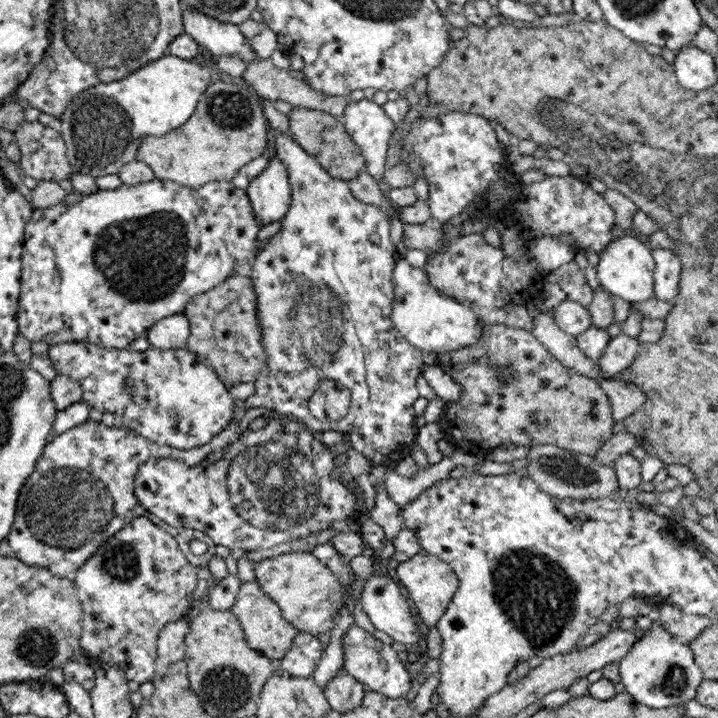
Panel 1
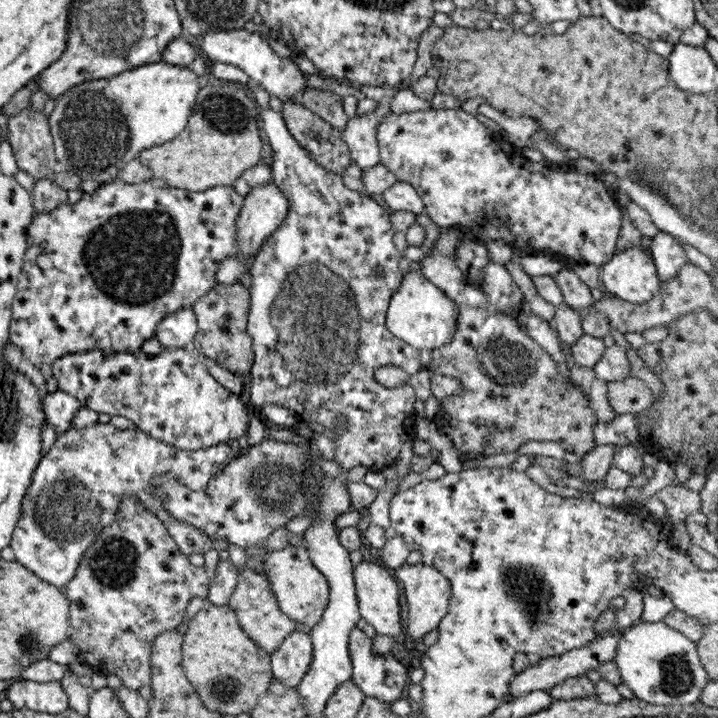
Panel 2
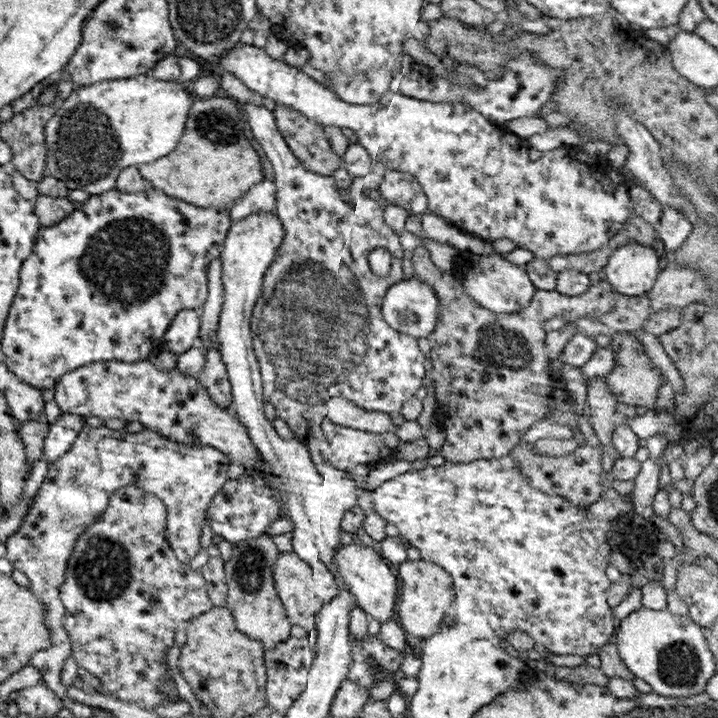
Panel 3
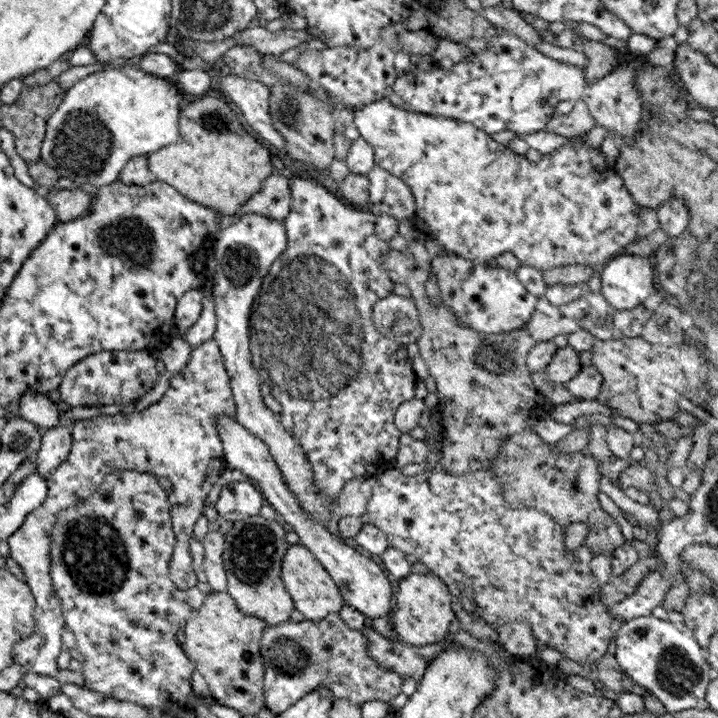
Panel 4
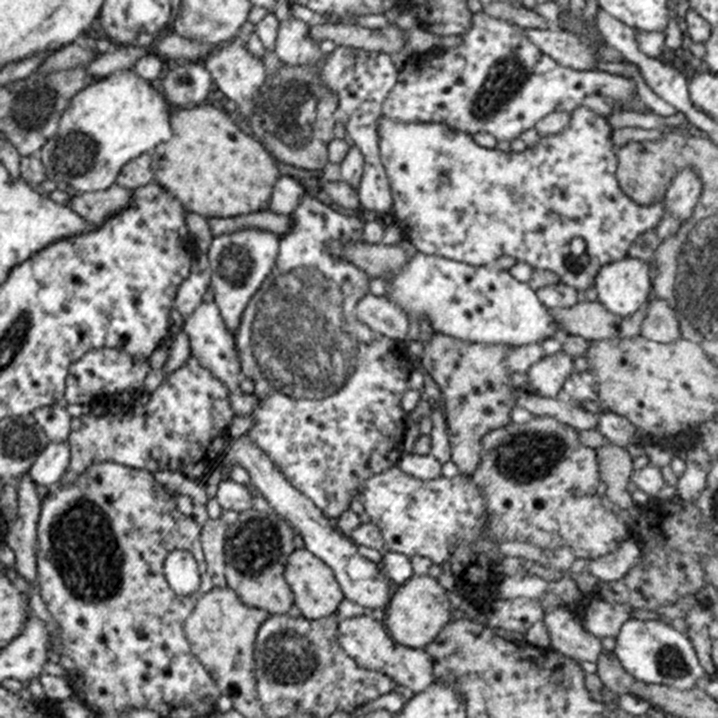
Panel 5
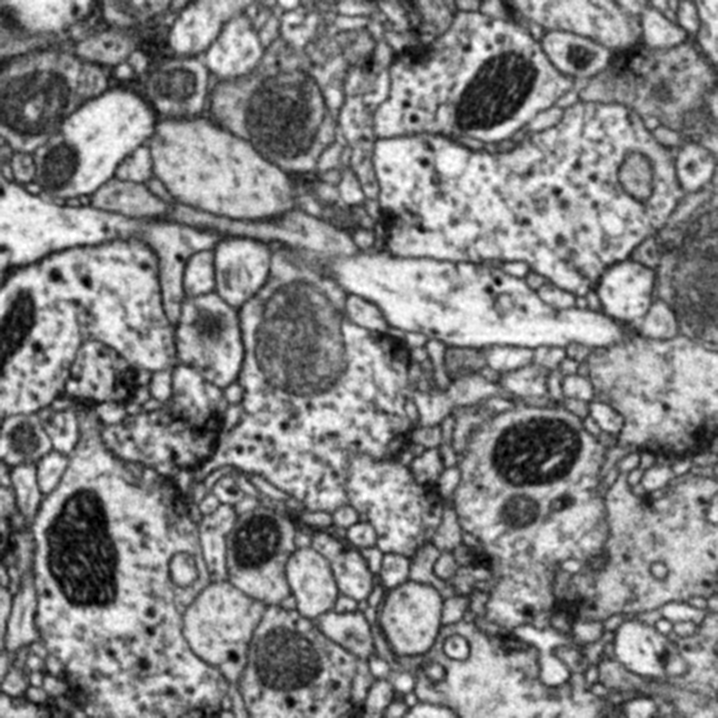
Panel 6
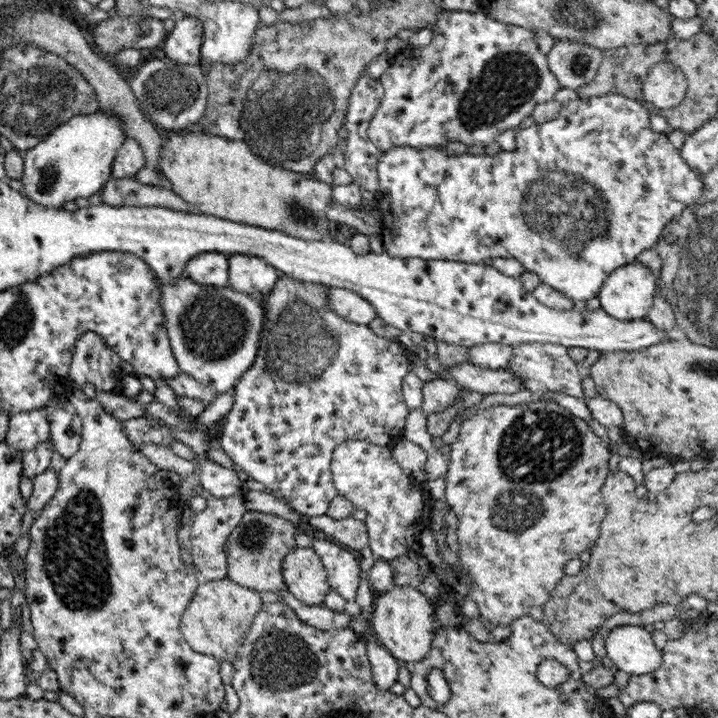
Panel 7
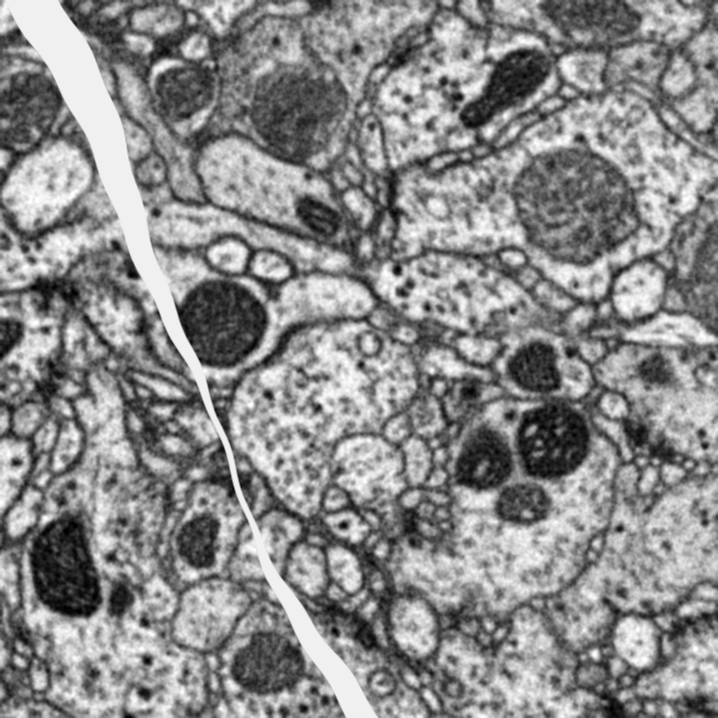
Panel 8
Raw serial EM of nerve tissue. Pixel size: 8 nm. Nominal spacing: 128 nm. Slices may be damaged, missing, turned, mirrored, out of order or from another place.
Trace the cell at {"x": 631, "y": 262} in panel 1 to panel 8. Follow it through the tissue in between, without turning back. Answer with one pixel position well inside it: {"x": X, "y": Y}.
{"x": 637, "y": 292}

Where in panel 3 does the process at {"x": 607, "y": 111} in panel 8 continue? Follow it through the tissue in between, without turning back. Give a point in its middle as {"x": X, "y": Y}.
{"x": 477, "y": 175}

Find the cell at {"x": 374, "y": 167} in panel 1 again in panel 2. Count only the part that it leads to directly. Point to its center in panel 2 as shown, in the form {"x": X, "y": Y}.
{"x": 360, "y": 132}

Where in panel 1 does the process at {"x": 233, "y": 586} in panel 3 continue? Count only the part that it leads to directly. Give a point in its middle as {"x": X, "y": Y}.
{"x": 264, "y": 629}

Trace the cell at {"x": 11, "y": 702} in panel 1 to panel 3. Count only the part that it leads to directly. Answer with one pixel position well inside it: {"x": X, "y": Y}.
{"x": 39, "y": 701}

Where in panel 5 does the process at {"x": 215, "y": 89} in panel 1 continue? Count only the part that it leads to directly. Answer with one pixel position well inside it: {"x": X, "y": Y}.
{"x": 218, "y": 172}

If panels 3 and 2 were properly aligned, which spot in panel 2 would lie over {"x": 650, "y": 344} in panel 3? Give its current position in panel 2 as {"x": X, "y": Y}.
{"x": 648, "y": 353}

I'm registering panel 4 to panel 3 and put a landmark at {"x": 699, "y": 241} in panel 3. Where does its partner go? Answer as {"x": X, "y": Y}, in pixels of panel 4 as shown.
{"x": 697, "y": 250}

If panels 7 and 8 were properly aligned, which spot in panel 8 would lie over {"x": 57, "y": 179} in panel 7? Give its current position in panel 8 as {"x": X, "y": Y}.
{"x": 44, "y": 186}

